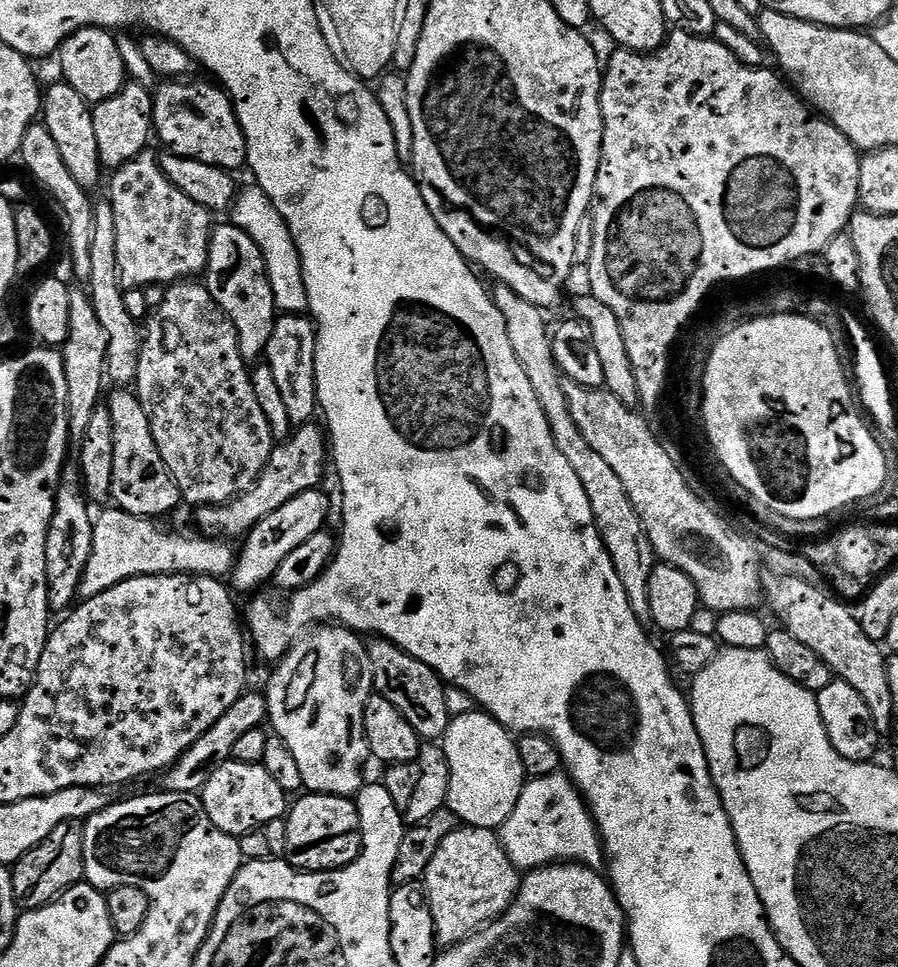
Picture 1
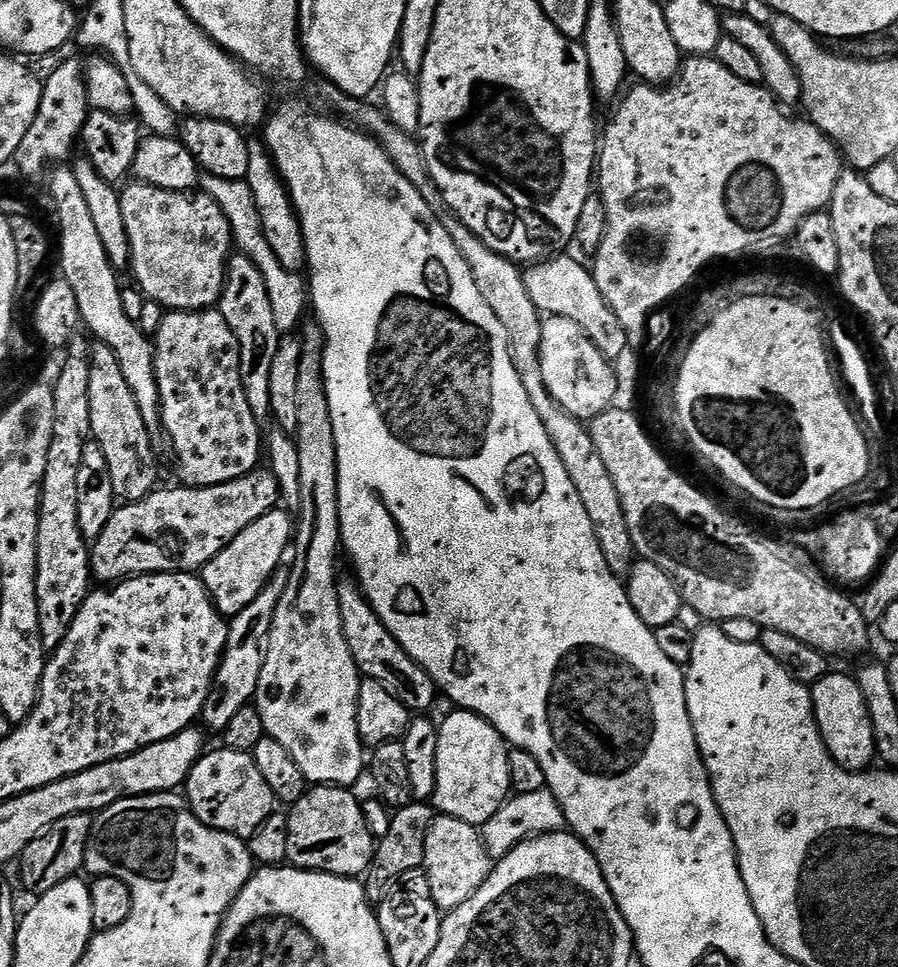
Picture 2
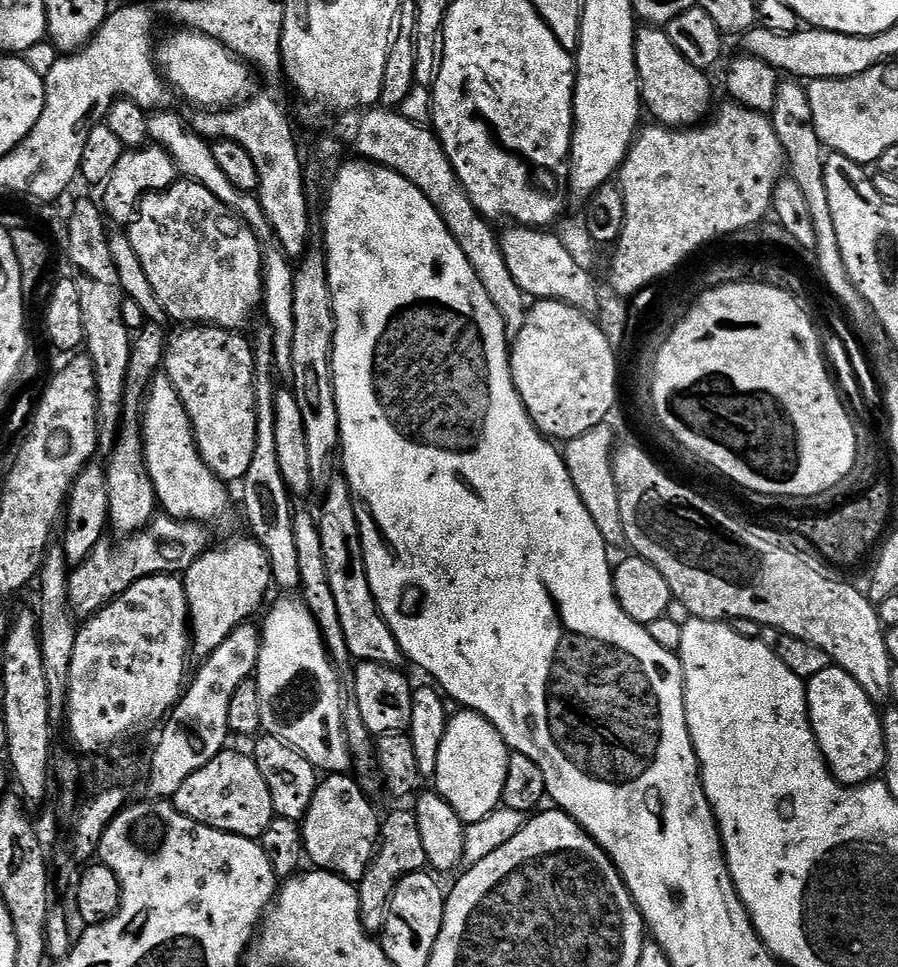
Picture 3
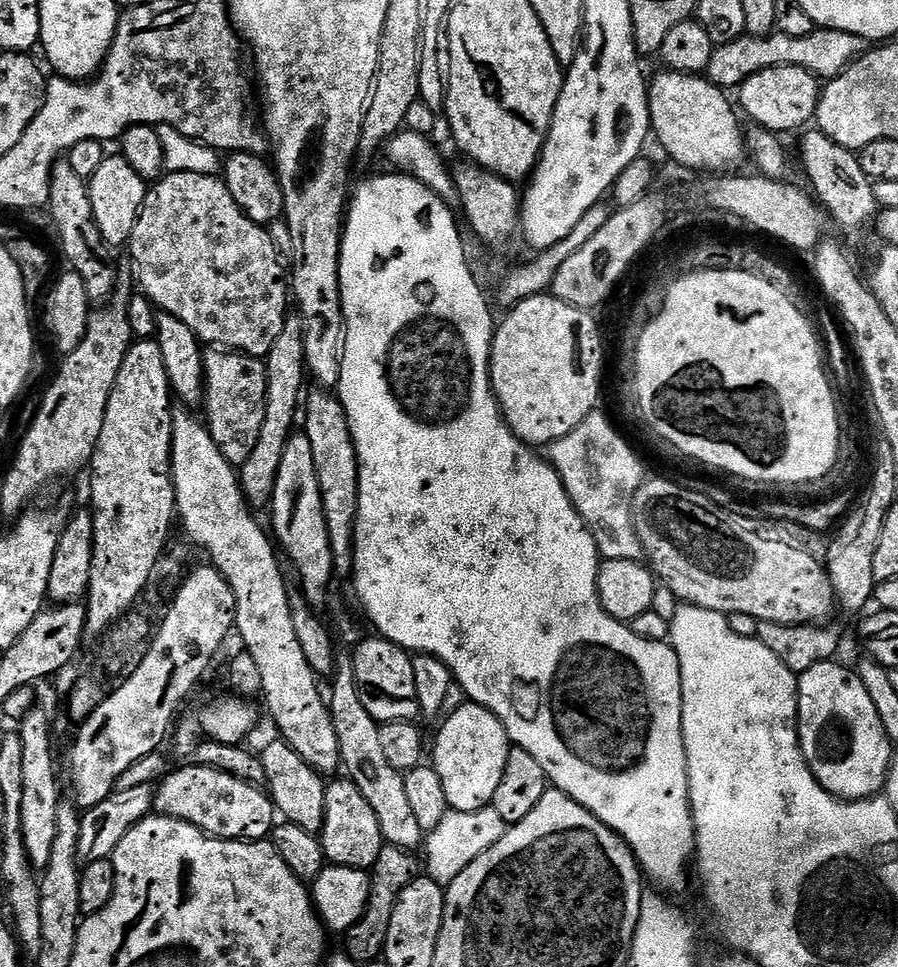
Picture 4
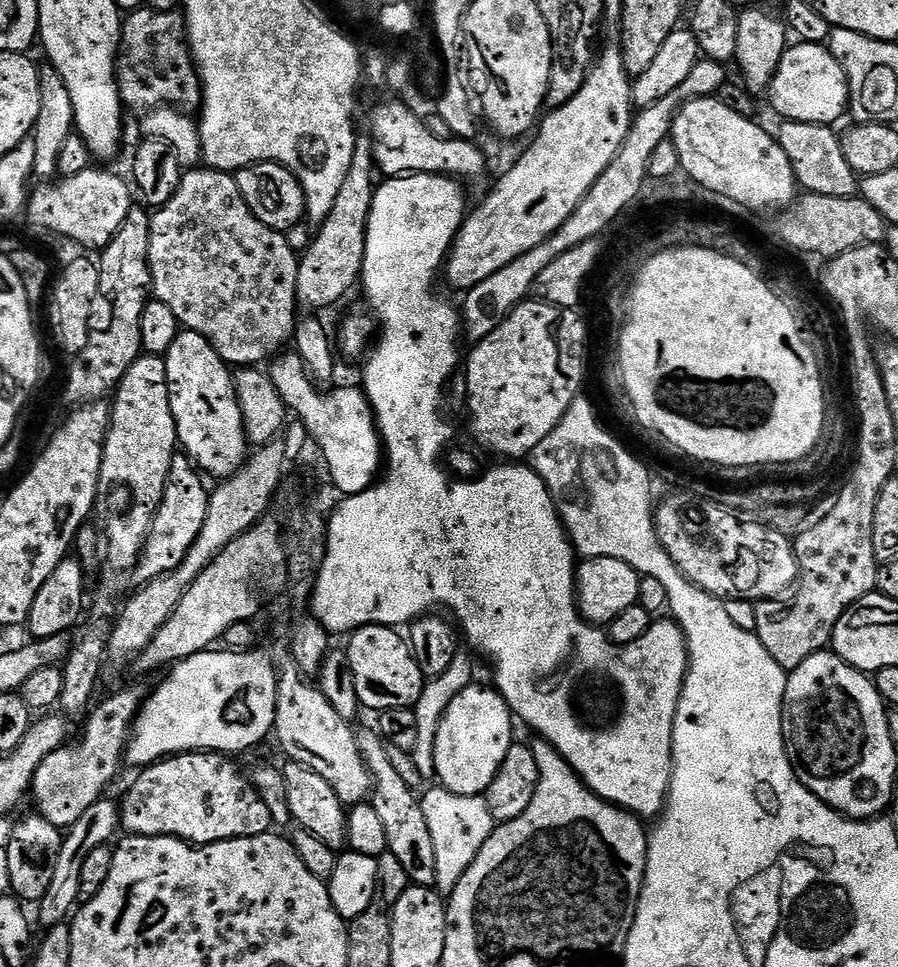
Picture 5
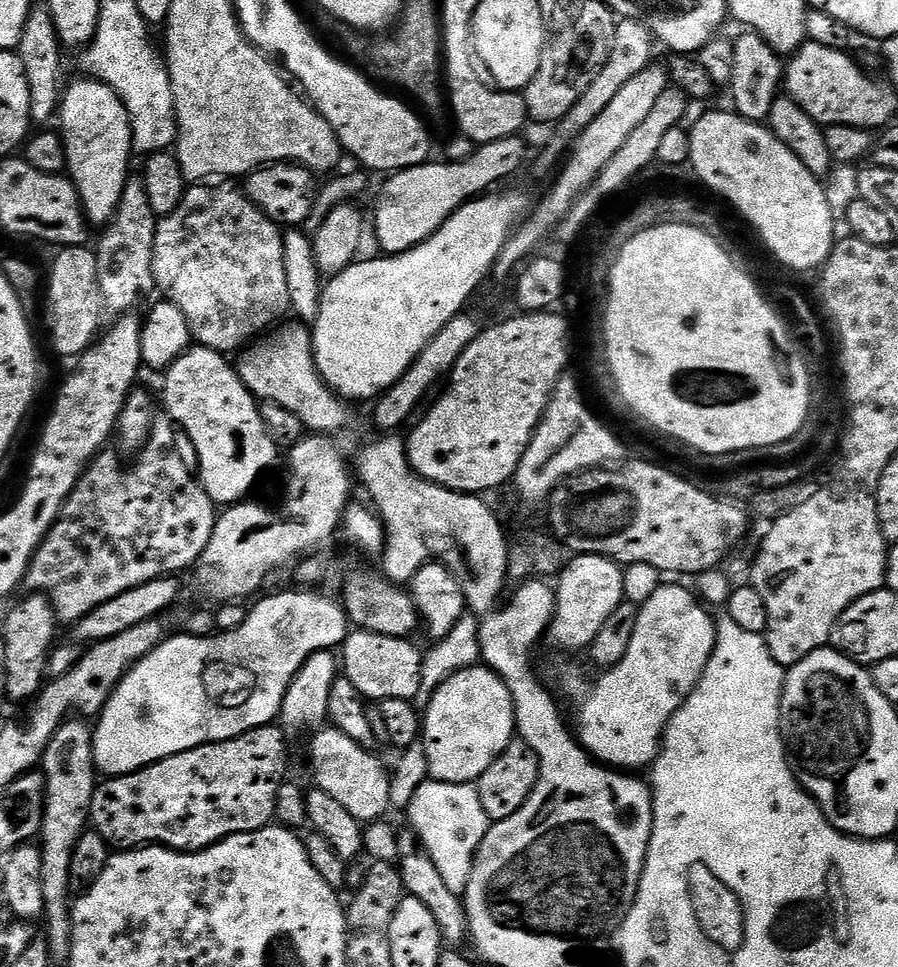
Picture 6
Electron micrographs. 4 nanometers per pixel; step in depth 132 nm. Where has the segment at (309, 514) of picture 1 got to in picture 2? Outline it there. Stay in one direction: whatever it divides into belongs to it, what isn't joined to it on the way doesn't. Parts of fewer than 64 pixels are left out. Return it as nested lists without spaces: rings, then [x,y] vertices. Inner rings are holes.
[[[273,510],[267,512],[258,522],[250,522],[246,530],[234,538],[202,570],[204,588],[216,603],[216,609],[225,617],[238,615],[267,586],[268,579],[278,571],[284,560],[284,551],[288,543],[294,540],[294,520],[287,516],[287,511]]]

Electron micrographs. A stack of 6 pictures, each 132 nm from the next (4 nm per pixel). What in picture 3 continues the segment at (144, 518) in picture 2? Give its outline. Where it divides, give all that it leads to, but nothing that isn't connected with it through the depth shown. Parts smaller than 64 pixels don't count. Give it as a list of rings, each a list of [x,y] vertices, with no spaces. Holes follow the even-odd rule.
[[[157,515],[145,528],[129,535],[125,544],[111,544],[108,538],[101,540],[98,546],[90,552],[86,562],[75,565],[68,574],[68,603],[72,606],[73,616],[81,621],[96,616],[100,611],[107,609],[117,598],[123,596],[134,582],[147,576],[167,576],[169,574],[183,574],[196,559],[207,552],[210,547],[208,541],[209,529],[196,520],[173,520],[170,516]]]

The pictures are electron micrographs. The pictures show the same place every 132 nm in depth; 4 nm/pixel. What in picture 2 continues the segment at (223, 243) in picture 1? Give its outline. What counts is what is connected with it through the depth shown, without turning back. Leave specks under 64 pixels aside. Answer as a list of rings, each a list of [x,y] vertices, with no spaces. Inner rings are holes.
[[[236,254],[229,259],[224,294],[220,297],[218,311],[222,318],[226,318],[226,326],[234,330],[234,338],[238,338],[242,386],[246,390],[246,399],[250,401],[250,410],[254,410],[254,418],[261,426],[267,425],[272,420],[270,369],[274,367],[282,334],[278,330],[278,322],[274,322],[266,278],[262,278],[262,270],[258,270],[248,256]]]

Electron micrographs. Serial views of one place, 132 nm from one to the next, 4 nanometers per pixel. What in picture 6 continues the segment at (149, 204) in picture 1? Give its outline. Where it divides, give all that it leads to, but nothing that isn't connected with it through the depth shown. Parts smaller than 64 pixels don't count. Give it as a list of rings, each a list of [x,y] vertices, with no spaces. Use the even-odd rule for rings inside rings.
[[[200,182],[189,187],[184,193],[182,202],[174,214],[163,217],[156,225],[156,237],[154,238],[154,262],[152,273],[156,279],[157,289],[162,293],[163,299],[168,300],[182,314],[186,314],[186,322],[192,331],[192,339],[199,347],[212,348],[216,352],[236,354],[253,340],[264,335],[265,332],[277,327],[289,315],[292,303],[290,302],[290,289],[286,286],[286,262],[284,261],[284,237],[281,225],[275,224],[262,210],[256,207],[243,191],[236,188],[211,188],[208,182]]]

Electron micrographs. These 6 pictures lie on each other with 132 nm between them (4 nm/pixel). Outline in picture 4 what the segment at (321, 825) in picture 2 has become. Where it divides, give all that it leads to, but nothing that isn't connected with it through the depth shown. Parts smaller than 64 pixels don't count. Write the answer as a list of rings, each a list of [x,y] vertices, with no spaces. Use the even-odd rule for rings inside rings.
[[[347,778],[336,780],[333,784],[331,781],[327,785],[326,818],[318,835],[325,861],[338,868],[370,870],[374,862],[378,862],[378,854],[385,846],[382,826],[378,826],[374,809],[366,798],[362,798],[362,790],[358,790],[358,786]]]

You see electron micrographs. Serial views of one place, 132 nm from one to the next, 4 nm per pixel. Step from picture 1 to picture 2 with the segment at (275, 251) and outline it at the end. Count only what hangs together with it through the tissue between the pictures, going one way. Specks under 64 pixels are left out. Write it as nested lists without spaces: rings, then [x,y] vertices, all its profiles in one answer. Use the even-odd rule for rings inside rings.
[[[205,175],[202,180],[203,195],[214,198],[222,214],[226,214],[230,222],[235,247],[243,255],[252,259],[258,270],[262,270],[262,278],[266,278],[266,291],[270,294],[270,307],[274,310],[274,322],[278,322],[278,330],[281,334],[292,334],[295,333],[292,331],[296,327],[296,331],[301,327],[305,319],[304,307],[306,309],[309,307],[310,292],[306,287],[305,277],[286,270],[282,262],[278,262],[274,250],[270,250],[270,242],[266,242],[266,234],[258,214],[258,206],[254,202],[252,189],[253,185],[248,180],[227,180],[209,175]]]

